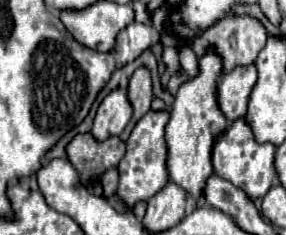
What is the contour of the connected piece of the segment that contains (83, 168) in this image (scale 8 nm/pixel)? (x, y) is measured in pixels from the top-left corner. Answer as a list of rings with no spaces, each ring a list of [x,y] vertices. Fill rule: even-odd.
[[[80,133],[66,145],[66,157],[78,171],[84,185],[102,177],[108,169],[118,167],[124,153],[126,143],[120,137],[96,141],[92,133]]]

